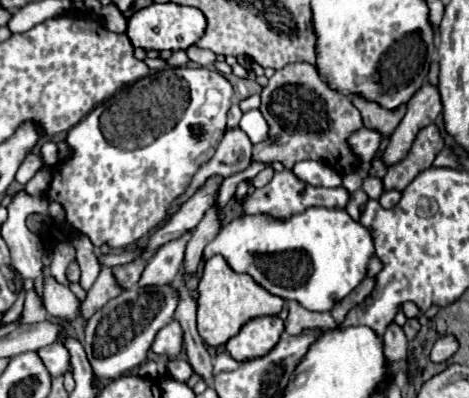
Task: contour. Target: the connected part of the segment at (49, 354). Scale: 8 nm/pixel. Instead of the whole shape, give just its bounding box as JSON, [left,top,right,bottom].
[39,340,69,378]

